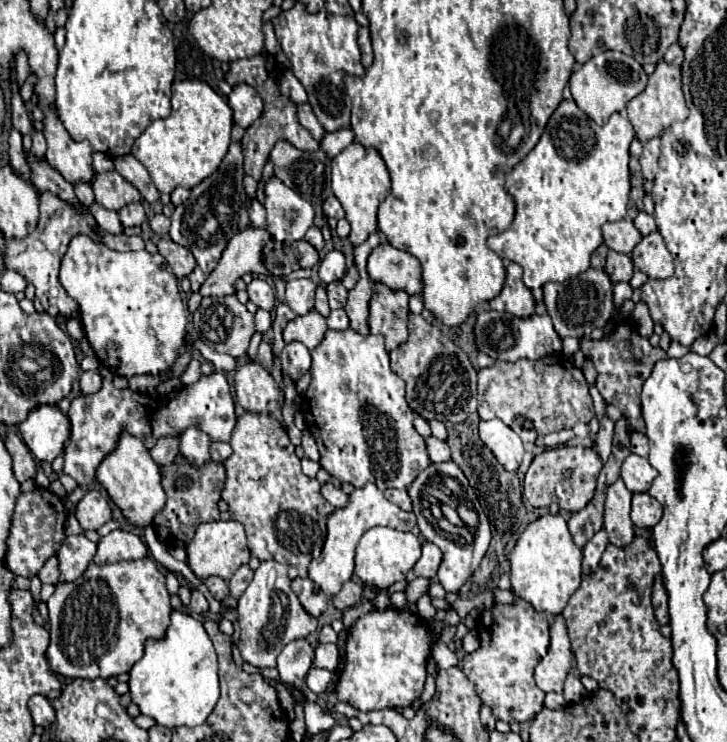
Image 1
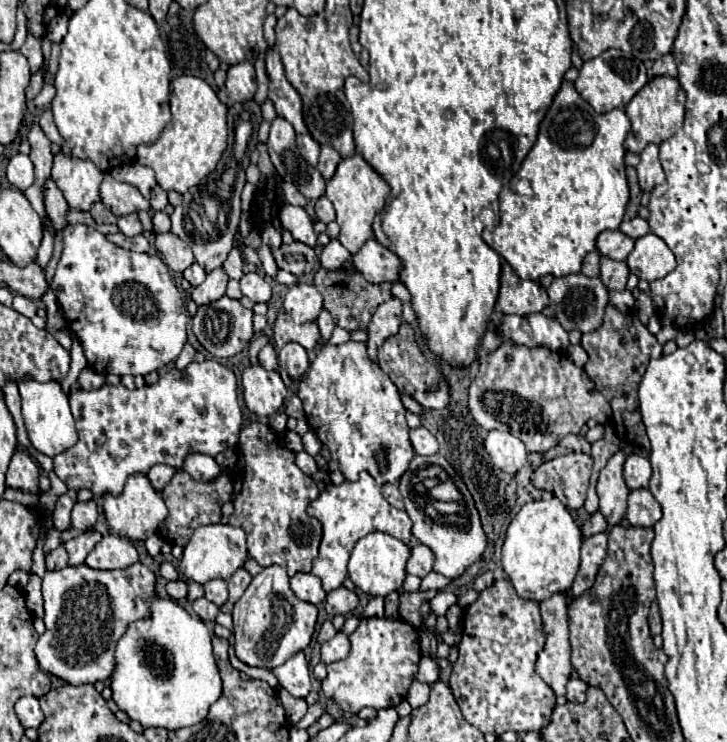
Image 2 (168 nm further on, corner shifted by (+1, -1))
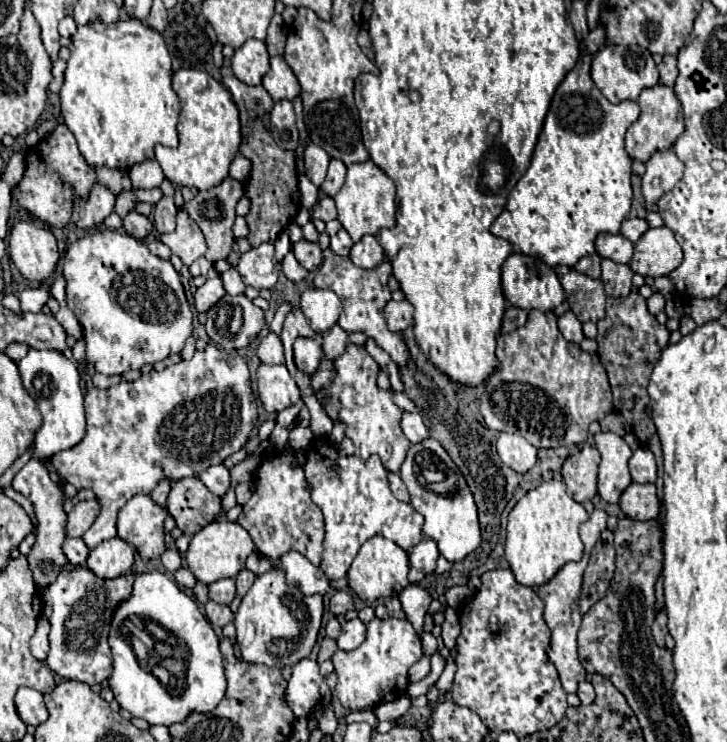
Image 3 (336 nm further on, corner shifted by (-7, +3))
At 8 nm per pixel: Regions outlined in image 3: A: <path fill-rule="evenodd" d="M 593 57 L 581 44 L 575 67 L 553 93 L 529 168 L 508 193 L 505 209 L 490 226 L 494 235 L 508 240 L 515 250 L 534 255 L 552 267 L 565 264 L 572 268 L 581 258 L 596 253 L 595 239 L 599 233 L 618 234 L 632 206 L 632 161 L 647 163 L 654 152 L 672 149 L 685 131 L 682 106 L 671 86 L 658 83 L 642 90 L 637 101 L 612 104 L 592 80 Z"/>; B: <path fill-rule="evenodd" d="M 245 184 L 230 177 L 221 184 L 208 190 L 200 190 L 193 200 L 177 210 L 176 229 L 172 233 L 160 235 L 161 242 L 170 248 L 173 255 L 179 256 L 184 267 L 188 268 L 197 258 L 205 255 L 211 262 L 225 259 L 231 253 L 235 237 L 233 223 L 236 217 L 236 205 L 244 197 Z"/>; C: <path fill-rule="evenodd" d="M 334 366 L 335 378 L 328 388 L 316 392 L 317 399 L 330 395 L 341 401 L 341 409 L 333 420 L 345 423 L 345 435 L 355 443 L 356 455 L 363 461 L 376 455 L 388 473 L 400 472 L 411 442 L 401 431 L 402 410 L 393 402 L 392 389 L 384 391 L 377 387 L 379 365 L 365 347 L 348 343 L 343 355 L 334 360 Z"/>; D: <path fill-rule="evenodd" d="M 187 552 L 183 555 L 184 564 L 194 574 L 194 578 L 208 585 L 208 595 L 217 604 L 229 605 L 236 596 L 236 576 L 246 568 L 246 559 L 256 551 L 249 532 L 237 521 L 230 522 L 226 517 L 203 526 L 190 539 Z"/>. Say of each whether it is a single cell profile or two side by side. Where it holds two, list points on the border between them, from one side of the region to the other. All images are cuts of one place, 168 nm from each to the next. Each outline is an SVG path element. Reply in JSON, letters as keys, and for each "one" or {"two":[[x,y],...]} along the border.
{"A":{"two":[[637,101],[638,118],[625,131],[623,140],[624,150],[632,160]]},"B":{"two":[[184,207],[184,210],[197,224],[204,236],[206,242],[205,254]]},"C":"one","D":{"two":[[235,577],[222,577],[207,584]]}}

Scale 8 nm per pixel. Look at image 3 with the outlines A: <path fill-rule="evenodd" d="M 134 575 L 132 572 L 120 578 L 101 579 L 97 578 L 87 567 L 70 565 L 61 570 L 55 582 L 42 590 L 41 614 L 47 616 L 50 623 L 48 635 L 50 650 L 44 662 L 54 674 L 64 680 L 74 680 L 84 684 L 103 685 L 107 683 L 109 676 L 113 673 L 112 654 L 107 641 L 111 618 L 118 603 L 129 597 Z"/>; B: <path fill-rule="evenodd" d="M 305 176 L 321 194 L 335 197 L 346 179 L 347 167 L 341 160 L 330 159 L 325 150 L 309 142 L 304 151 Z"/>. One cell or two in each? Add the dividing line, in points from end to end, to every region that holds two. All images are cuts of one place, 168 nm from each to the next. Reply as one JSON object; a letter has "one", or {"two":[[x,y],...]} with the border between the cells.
{"A":"one","B":{"two":[[330,159],[325,174],[320,188]]}}

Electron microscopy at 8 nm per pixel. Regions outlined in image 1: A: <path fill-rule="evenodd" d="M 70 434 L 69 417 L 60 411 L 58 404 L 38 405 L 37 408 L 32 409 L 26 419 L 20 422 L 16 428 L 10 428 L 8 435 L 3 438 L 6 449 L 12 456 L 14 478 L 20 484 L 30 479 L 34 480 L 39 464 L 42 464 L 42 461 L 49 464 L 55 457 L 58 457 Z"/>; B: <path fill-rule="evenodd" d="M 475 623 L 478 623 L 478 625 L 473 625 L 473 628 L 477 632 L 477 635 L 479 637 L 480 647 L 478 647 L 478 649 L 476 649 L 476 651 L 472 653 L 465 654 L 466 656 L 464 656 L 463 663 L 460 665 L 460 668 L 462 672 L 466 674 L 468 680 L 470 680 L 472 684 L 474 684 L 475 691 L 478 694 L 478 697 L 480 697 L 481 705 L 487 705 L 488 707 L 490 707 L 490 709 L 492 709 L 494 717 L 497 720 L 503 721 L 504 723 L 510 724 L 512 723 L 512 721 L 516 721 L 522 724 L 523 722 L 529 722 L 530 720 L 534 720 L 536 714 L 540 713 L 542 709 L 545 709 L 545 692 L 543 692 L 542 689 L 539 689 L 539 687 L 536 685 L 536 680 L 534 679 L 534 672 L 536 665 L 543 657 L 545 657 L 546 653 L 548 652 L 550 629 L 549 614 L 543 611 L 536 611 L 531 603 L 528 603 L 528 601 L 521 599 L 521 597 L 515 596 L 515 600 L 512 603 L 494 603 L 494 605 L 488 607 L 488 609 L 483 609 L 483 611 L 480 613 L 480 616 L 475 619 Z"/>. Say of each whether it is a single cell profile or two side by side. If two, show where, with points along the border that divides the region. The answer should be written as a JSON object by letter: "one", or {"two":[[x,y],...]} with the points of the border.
{"A":{"two":[[16,428],[18,435],[38,464]]},"B":"one"}

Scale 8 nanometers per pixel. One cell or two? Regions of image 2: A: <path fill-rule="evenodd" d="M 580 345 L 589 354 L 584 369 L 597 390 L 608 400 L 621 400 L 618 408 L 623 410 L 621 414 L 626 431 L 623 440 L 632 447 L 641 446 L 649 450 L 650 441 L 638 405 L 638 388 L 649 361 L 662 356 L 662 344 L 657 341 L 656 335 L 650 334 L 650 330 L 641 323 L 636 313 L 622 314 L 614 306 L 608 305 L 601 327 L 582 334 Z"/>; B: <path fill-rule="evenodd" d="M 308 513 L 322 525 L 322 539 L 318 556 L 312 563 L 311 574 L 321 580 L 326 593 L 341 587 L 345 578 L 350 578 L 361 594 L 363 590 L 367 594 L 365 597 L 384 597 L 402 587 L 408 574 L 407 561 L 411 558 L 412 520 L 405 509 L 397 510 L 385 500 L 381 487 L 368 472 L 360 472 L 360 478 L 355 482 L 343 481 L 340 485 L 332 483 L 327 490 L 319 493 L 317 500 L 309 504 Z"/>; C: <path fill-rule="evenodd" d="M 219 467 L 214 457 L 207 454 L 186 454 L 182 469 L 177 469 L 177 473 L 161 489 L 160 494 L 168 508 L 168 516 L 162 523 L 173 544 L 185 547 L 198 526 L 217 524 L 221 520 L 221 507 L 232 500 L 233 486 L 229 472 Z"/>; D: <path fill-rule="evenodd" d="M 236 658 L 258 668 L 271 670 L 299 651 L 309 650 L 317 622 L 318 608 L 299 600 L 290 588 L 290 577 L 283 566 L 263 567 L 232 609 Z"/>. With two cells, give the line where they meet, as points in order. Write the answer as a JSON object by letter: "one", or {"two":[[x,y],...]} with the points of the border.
{"A":"one","B":{"two":[[410,543],[382,530],[366,533],[354,544],[350,551],[347,562],[348,577]]},"C":{"two":[[181,469],[184,469],[191,476],[199,480],[213,478],[221,470]]},"D":"one"}

